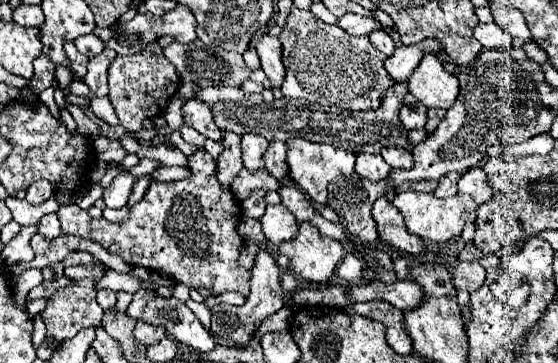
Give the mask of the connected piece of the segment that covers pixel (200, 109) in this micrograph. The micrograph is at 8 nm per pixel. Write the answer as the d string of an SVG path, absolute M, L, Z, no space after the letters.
M196 98L188 100L184 106L182 106L182 114L184 114L184 124L194 128L196 132L200 132L202 136L210 138L210 140L216 140L220 142L222 140L222 132L220 128L214 124L212 120L212 110L206 102L200 102Z

